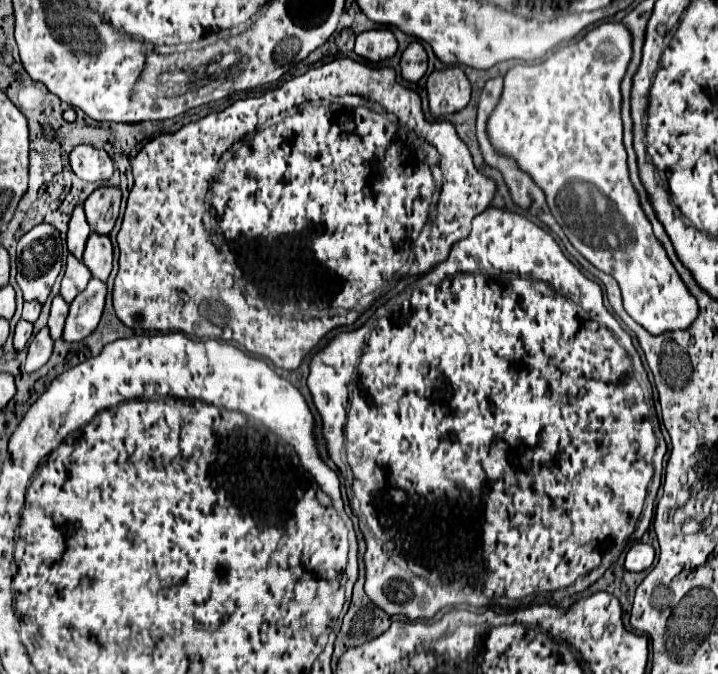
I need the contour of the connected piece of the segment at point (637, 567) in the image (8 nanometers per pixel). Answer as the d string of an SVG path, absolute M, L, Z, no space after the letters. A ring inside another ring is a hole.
M634 543L630 547L630 551L626 553L626 561L624 567L628 571L644 571L652 565L654 561L654 549L648 543Z

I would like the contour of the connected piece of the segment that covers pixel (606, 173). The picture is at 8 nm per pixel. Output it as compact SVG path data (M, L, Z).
M602 23L590 29L576 43L564 45L566 42L562 41L556 45L557 49L552 47L534 61L508 60L534 65L516 65L506 73L502 99L488 119L490 141L500 153L514 157L522 171L526 171L546 193L552 215L562 225L576 251L596 269L618 281L624 309L636 323L654 335L672 329L686 329L698 315L696 299L688 293L666 257L664 247L654 237L652 225L646 219L638 203L638 195L628 179L620 119L620 79L624 77L632 57L628 31L620 27L620 23Z

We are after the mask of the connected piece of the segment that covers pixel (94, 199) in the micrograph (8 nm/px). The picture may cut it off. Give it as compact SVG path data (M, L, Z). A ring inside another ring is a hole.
M104 185L90 193L90 197L84 201L84 211L92 231L108 235L114 229L120 201L122 201L122 191L118 187Z

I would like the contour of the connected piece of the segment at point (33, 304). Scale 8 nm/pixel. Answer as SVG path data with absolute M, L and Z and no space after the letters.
M26 301L24 303L24 311L22 311L22 319L34 323L38 319L40 311L42 311L42 303L38 303L38 301Z

